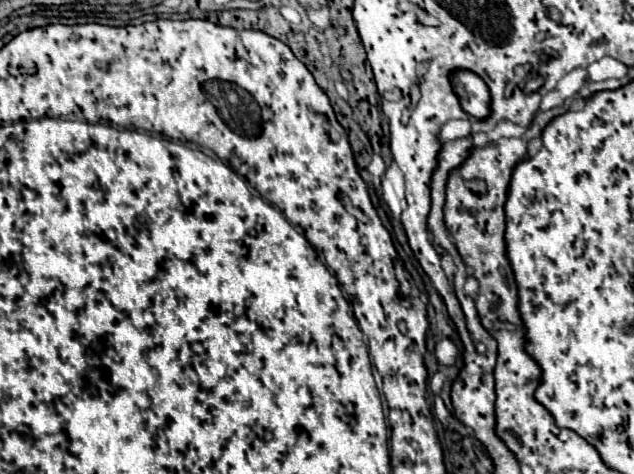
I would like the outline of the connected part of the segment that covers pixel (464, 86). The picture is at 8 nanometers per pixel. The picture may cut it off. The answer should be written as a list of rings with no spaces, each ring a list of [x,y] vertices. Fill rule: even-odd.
[[[459,70],[451,74],[451,84],[455,94],[461,100],[461,108],[477,120],[485,120],[491,116],[491,94],[487,90],[487,84],[467,70]]]

